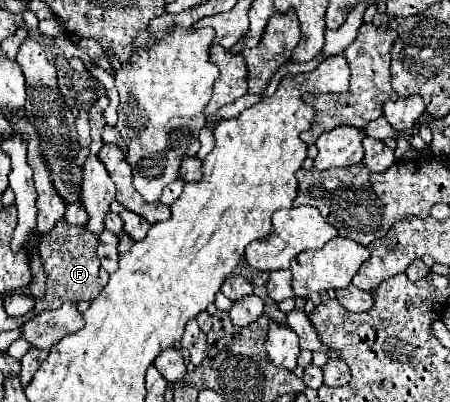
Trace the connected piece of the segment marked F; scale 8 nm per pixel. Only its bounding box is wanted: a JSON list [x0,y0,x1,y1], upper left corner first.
[41,221,109,305]

